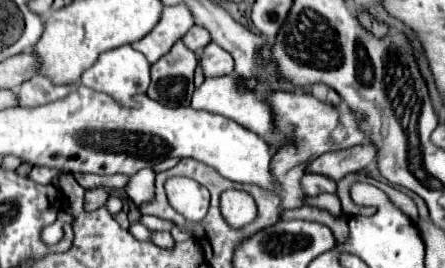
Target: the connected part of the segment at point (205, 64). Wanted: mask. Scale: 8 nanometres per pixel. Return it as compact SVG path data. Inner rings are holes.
M211 42L205 50L199 54L199 66L203 70L203 76L225 76L233 74L233 58L229 52L225 52L221 46Z

